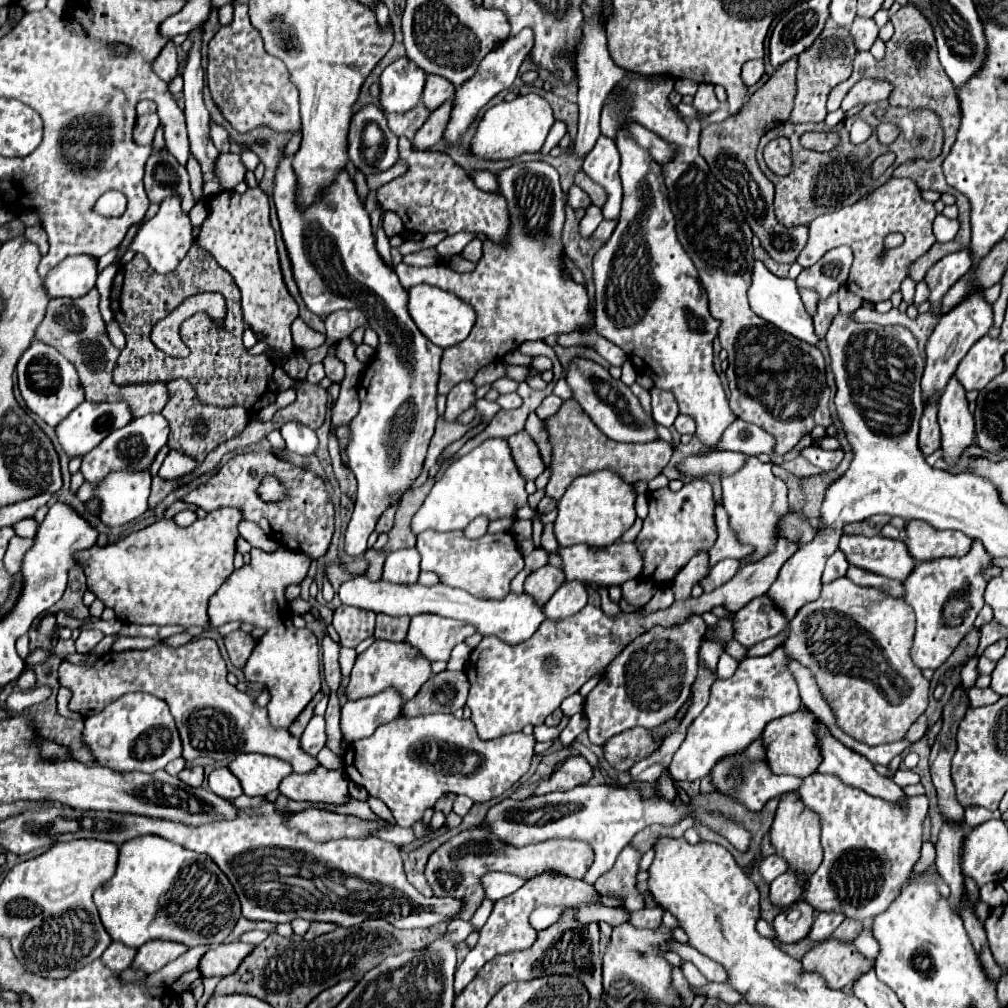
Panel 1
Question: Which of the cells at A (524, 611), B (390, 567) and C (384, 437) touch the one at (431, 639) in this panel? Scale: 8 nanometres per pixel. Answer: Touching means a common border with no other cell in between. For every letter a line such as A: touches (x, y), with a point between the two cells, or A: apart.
A: touches (440, 615)
B: apart
C: apart

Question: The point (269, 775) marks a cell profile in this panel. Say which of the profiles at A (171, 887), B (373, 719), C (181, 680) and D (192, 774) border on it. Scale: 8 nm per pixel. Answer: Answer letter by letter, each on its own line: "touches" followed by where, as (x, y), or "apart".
A: apart
B: apart
C: touches (263, 754)
D: apart

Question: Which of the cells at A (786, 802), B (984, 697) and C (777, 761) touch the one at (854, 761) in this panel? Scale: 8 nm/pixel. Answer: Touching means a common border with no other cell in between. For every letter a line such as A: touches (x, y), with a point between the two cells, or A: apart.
A: apart
B: apart
C: touches (819, 744)

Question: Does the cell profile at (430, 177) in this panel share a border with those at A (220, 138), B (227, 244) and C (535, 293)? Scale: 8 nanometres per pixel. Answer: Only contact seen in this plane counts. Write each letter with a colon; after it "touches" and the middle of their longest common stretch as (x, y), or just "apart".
A: apart
B: apart
C: touches (509, 225)

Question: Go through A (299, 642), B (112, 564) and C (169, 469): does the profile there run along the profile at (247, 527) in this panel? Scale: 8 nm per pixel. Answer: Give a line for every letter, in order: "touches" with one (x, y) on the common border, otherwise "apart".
A: touches (266, 551)
B: touches (238, 527)
C: apart

